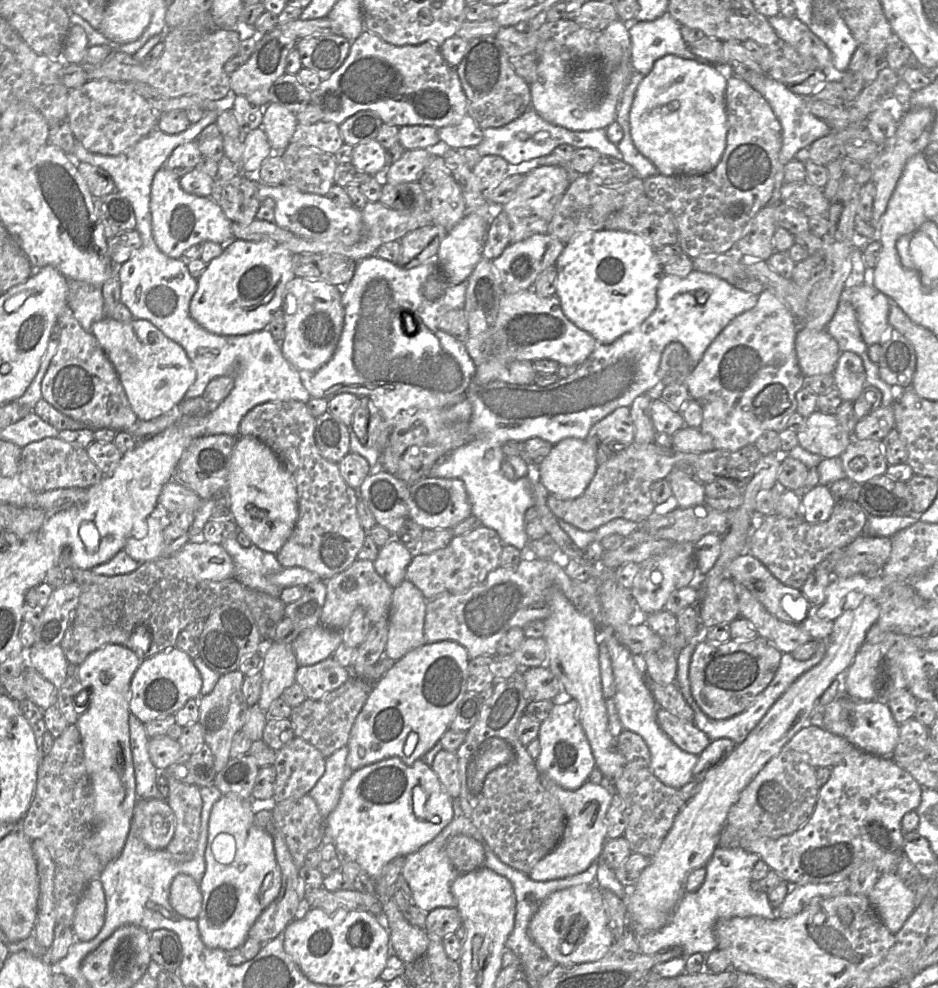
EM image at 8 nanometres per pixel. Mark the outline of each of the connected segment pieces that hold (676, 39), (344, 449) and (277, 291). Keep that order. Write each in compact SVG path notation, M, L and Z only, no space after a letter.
M667 11L653 21L631 22L631 67L644 76L661 57L673 54L685 59L702 60L693 54L680 32L681 25Z
M328 410L315 418L315 441L321 456L333 463L350 452L348 427Z
M233 239L197 279L197 290L189 304L190 316L201 327L218 335L245 335L266 329L274 313L281 309L286 284L295 277L293 260L294 254L273 241Z

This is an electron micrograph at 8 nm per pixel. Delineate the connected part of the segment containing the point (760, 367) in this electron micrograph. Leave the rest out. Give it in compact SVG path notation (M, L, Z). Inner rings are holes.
M765 288L759 295L757 304L750 310L735 317L706 349L700 362L694 367L685 381L690 399L696 400L703 410L703 421L700 430L711 435L715 450L737 451L752 445L767 430L780 430L791 414L797 411L796 393L806 385L798 364L795 351L795 339L798 332L798 321L787 306ZM778 384L773 398L766 398L764 405L772 418L759 420L755 415L754 401L769 385Z

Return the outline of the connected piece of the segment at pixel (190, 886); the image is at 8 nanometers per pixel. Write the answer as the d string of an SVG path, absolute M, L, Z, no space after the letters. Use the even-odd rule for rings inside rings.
M178 874L170 886L169 902L180 915L197 919L203 903L199 884L187 874Z

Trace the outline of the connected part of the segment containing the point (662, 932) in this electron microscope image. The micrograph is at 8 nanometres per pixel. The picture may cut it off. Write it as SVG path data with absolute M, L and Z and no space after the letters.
M718 846L705 865L706 876L703 884L697 891L684 893L665 926L655 931L637 933L629 919L629 928L634 933L641 950L645 954L652 955L668 946L678 945L682 947L682 956L685 959L694 953L707 955L717 948L715 926L719 921L750 916L776 918L768 894L751 888L752 870L760 859L759 855L740 847Z

